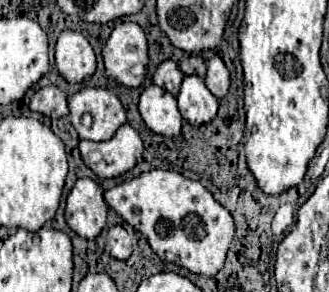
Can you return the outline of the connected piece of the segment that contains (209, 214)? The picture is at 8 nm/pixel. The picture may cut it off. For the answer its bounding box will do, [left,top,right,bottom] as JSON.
[105,169,233,275]

